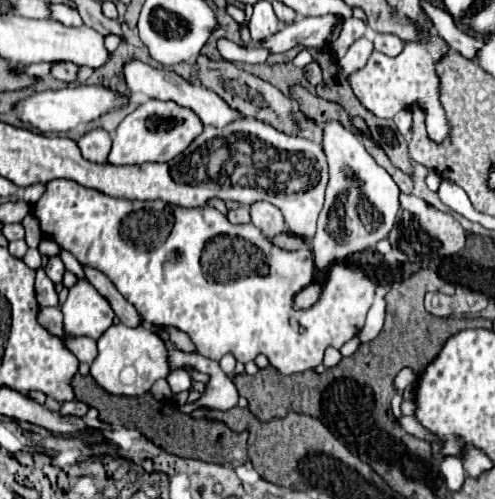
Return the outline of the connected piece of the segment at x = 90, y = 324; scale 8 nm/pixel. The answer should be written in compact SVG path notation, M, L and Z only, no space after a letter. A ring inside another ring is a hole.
M79 278L77 284L69 288L69 296L61 312L65 316L63 322L69 336L89 336L95 340L115 320L115 312L107 298L103 298L85 278Z

